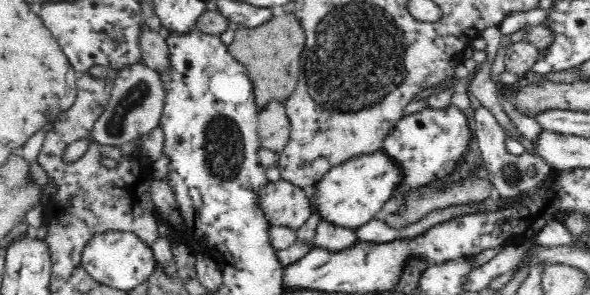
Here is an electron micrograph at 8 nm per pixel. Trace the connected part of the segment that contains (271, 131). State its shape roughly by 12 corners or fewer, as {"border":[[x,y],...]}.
{"border":[[283,103],[259,109],[257,130],[265,149],[281,154],[290,135]]}

